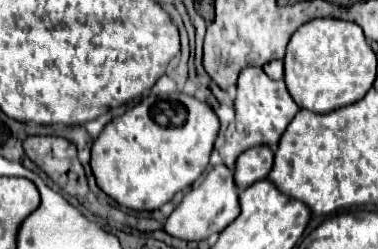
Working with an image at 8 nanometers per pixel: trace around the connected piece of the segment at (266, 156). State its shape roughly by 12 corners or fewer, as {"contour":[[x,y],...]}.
{"contour":[[269,148],[245,150],[233,174],[239,190],[267,178],[273,166]]}

